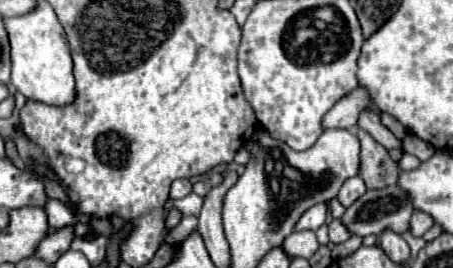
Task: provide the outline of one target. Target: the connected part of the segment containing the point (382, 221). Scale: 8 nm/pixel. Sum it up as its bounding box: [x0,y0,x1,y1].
[342,186,414,236]

